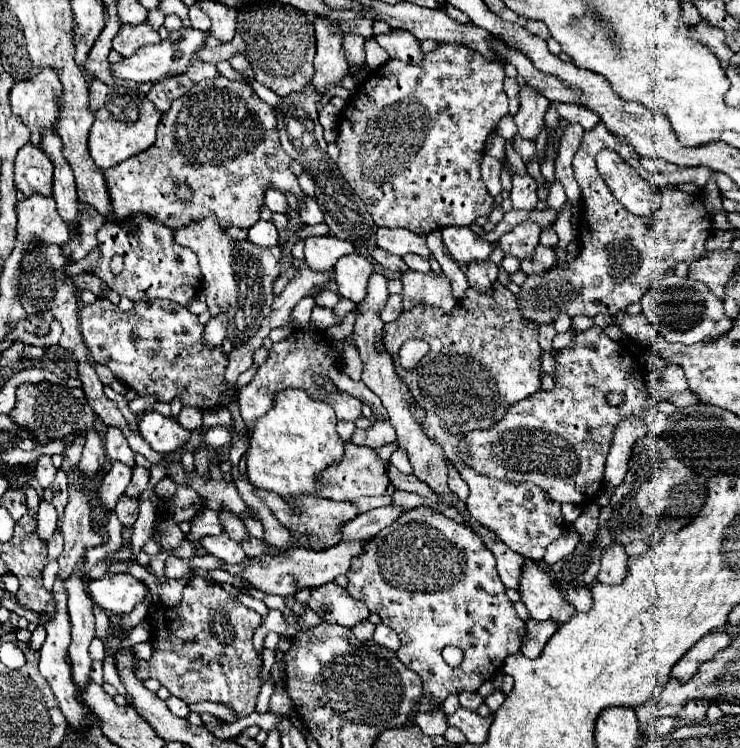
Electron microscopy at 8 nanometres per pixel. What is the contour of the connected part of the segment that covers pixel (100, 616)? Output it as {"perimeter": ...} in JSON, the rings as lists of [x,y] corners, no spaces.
{"perimeter":[[[93,600],[92,602],[95,616],[96,637],[105,642],[106,637],[109,635],[110,620],[106,611],[99,607]]]}

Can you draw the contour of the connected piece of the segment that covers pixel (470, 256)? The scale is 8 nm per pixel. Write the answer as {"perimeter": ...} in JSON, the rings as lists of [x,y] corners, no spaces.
{"perimeter":[[[446,226],[442,238],[448,254],[462,266],[470,262],[488,262],[494,252],[494,244],[480,240],[468,226]]]}

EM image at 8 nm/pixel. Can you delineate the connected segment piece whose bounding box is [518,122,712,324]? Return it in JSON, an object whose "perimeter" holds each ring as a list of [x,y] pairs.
{"perimeter":[[[596,124],[590,132],[584,132],[582,144],[572,160],[572,168],[574,168],[574,178],[582,190],[582,223],[579,227],[579,238],[582,245],[578,258],[570,264],[562,264],[552,268],[548,274],[542,276],[528,276],[522,284],[522,292],[518,294],[518,304],[522,306],[522,314],[528,320],[534,320],[538,324],[544,322],[554,322],[556,316],[560,312],[566,312],[570,318],[578,316],[578,314],[586,314],[586,316],[596,316],[596,314],[618,314],[624,312],[626,306],[640,302],[642,294],[654,286],[654,282],[658,282],[658,278],[664,278],[666,274],[672,274],[676,264],[680,262],[696,262],[698,256],[702,256],[706,252],[706,240],[712,232],[712,218],[708,214],[704,206],[702,198],[694,197],[684,193],[678,188],[669,187],[661,184],[658,188],[661,192],[661,205],[653,212],[652,216],[634,216],[630,214],[620,202],[616,202],[616,198],[612,198],[610,188],[606,186],[606,182],[602,182],[602,176],[596,170],[596,154],[602,148],[612,148],[618,150],[620,156],[626,158],[638,158],[638,152],[634,150],[634,146],[626,146],[626,142],[622,142],[622,138],[614,138],[614,134],[610,134],[610,130],[606,130],[606,126]]]}

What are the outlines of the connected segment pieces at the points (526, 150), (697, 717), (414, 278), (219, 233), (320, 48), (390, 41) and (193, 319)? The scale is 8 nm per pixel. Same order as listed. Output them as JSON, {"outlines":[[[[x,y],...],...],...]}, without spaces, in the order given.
{"outlines":[[[[514,136],[514,148],[520,152],[520,156],[522,156],[522,160],[524,162],[528,162],[530,158],[534,158],[536,156],[536,146],[534,146],[534,140],[526,140],[526,138],[522,138],[522,136]]],[[[690,700],[684,706],[684,710],[678,714],[678,718],[686,720],[686,722],[704,722],[708,708],[710,708],[708,700]]],[[[406,272],[402,276],[402,298],[404,308],[414,308],[418,304],[422,306],[434,306],[442,312],[452,312],[456,306],[456,298],[450,292],[450,284],[444,276],[434,276],[432,272],[420,274],[420,272]]],[[[214,216],[202,222],[192,222],[188,228],[174,230],[174,238],[180,246],[196,252],[206,282],[206,302],[212,316],[228,316],[228,340],[234,348],[248,342],[260,328],[260,322],[270,314],[274,302],[274,280],[280,276],[280,246],[262,248],[250,240],[232,240],[218,226]]],[[[318,16],[314,20],[316,30],[316,58],[314,58],[314,90],[324,98],[330,88],[340,86],[344,76],[348,74],[348,62],[342,50],[342,34],[336,22],[330,18]]],[[[392,30],[388,34],[376,36],[376,42],[390,54],[390,58],[398,58],[408,64],[422,64],[424,62],[424,52],[420,46],[420,40],[414,38],[410,32],[398,32]]],[[[98,298],[94,304],[80,310],[80,330],[92,358],[98,364],[108,366],[114,376],[128,388],[134,388],[138,396],[156,394],[160,402],[180,398],[184,406],[196,406],[200,410],[210,410],[220,404],[220,394],[224,390],[224,368],[228,366],[228,358],[222,354],[220,348],[210,350],[204,348],[204,344],[200,346],[204,326],[198,322],[198,316],[192,314],[188,308],[176,302],[142,298],[134,304],[130,312],[122,312],[108,298]]]]}

